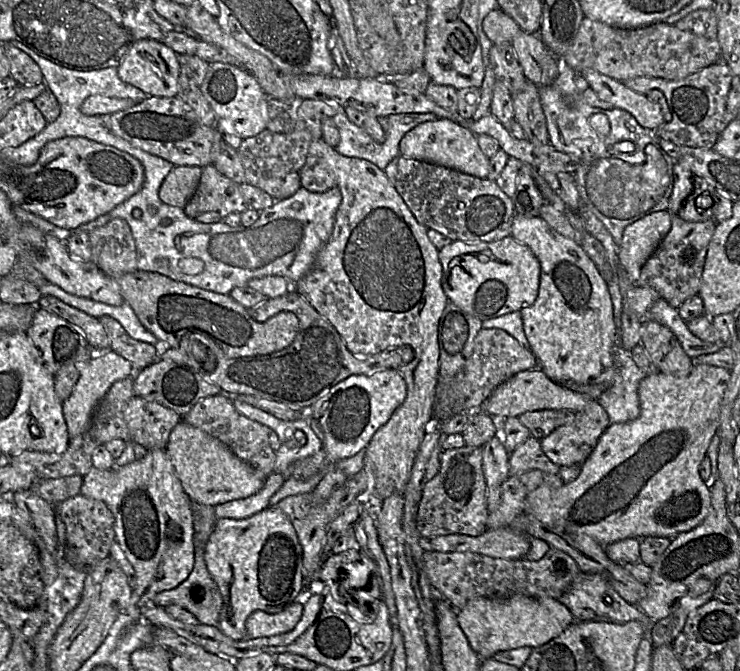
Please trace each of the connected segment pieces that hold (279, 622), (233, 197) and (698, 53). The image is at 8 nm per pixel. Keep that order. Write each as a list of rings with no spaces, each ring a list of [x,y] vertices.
[[[301,599],[289,604],[277,614],[255,611],[248,616],[245,622],[245,639],[269,637],[289,632],[300,621],[302,613]]]
[[[210,164],[202,168],[199,184],[184,212],[193,219],[205,212],[217,212],[223,219],[232,212],[243,213],[248,209],[251,207],[242,196],[239,184]]]
[[[584,17],[573,42],[562,57],[562,62],[565,62],[577,74],[586,69],[592,69],[621,82],[636,77],[663,78],[674,81],[698,72],[719,61],[720,58],[721,49],[717,39],[708,39],[689,31],[680,30],[674,25],[661,22],[639,28],[617,28]]]

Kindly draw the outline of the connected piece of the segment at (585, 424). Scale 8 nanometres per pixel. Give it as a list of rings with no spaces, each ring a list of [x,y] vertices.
[[[591,399],[571,423],[560,426],[540,440],[545,455],[560,467],[582,465],[610,425],[598,399]]]

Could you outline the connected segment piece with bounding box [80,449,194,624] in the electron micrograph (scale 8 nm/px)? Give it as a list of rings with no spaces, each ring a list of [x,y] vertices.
[[[151,449],[144,457],[109,469],[94,466],[83,476],[82,495],[103,501],[114,516],[115,541],[120,545],[135,571],[129,601],[124,609],[124,621],[130,624],[141,620],[141,611],[151,605],[152,597],[171,590],[187,579],[194,566],[192,501],[184,491],[165,449]]]

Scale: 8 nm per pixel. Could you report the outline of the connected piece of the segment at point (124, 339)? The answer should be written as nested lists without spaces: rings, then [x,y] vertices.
[[[102,316],[98,319],[109,336],[110,349],[129,361],[135,372],[156,360],[155,345],[131,338],[122,325],[110,316]]]

